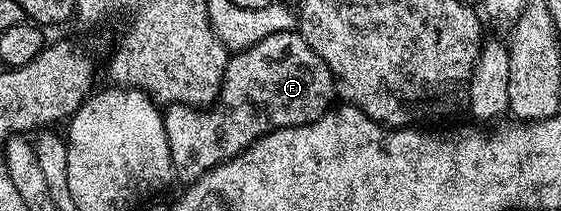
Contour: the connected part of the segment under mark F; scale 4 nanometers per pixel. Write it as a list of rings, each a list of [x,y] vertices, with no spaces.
[[[298,31],[271,34],[252,48],[236,51],[228,59],[219,99],[214,104],[206,110],[173,104],[163,112],[174,179],[183,180],[184,185],[194,184],[206,172],[241,155],[270,132],[321,118],[336,96],[329,66]]]

